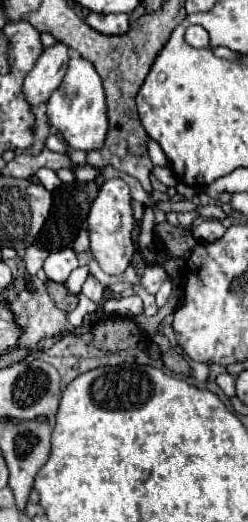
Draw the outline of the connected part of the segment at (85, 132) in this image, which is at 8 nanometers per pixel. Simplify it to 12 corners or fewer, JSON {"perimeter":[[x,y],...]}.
{"perimeter":[[72,55],[46,103],[66,145],[100,149],[108,109],[96,67]]}

